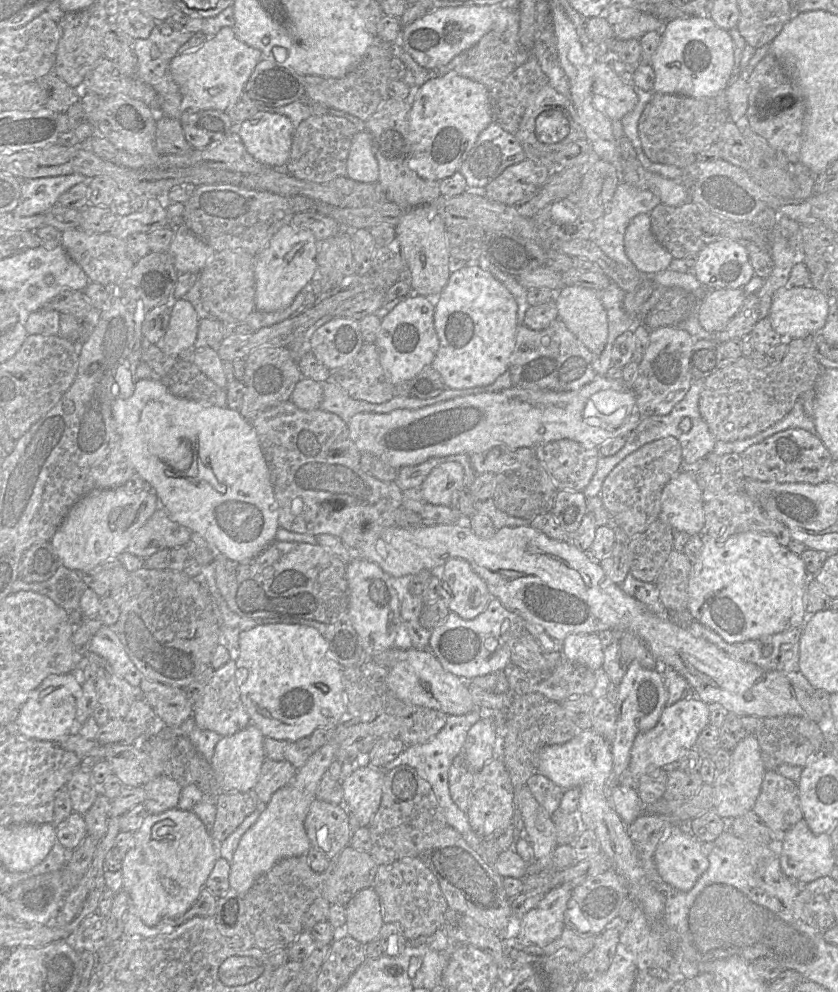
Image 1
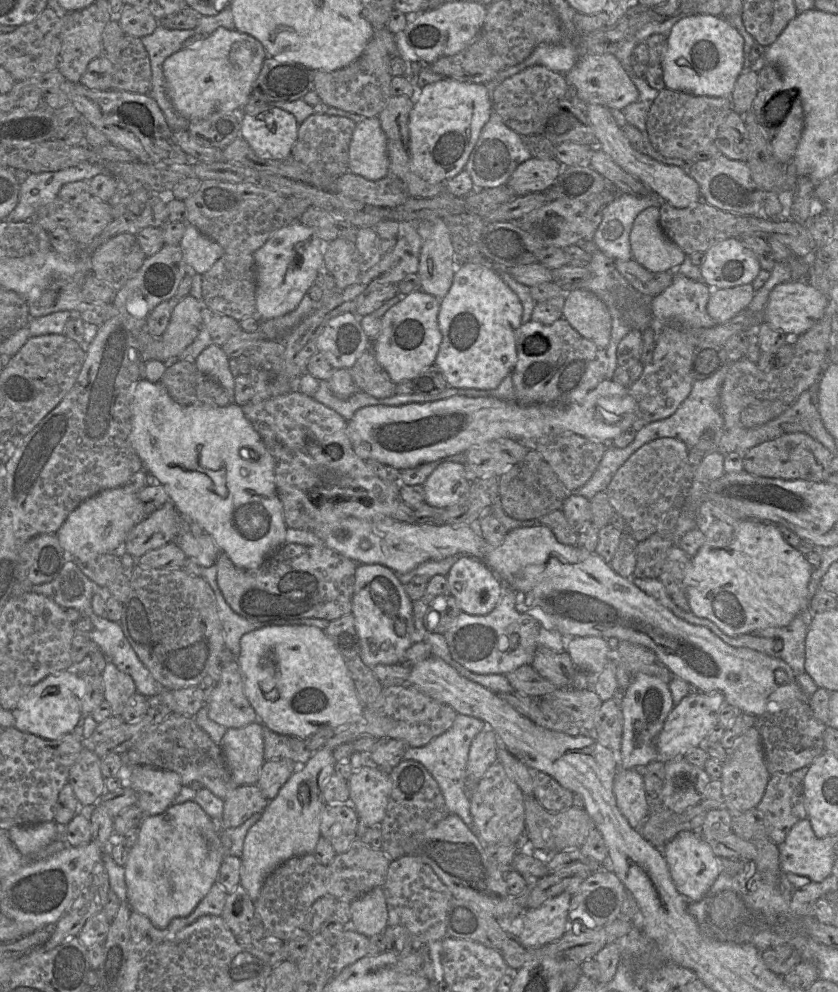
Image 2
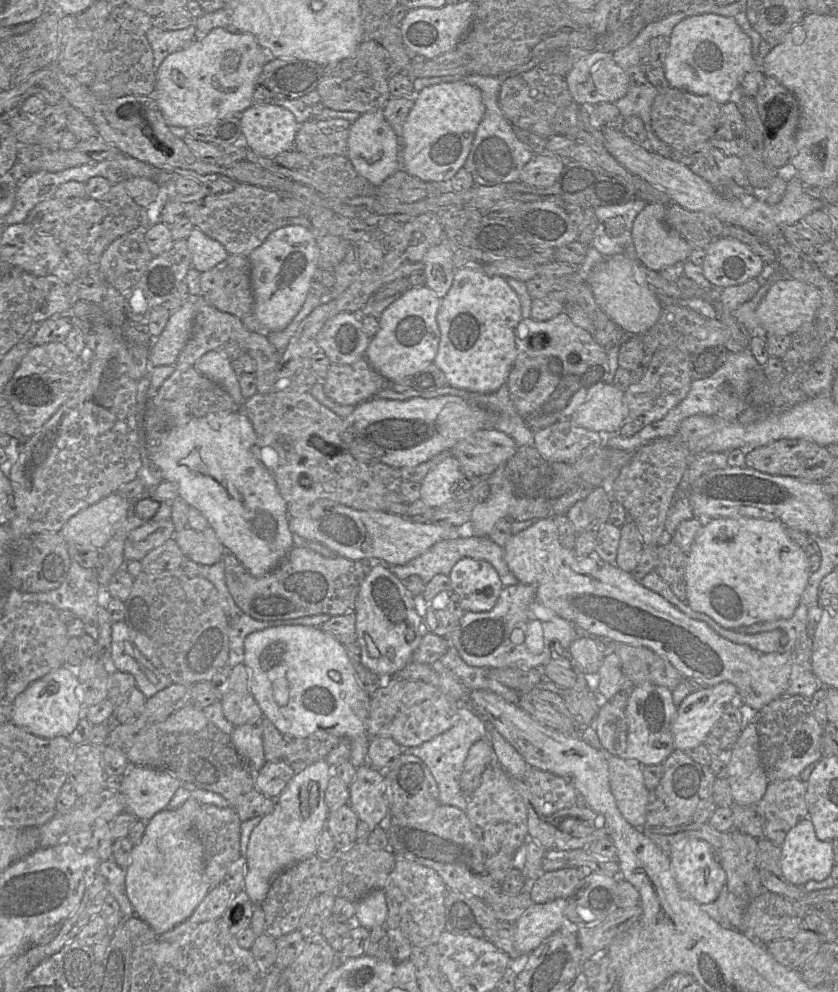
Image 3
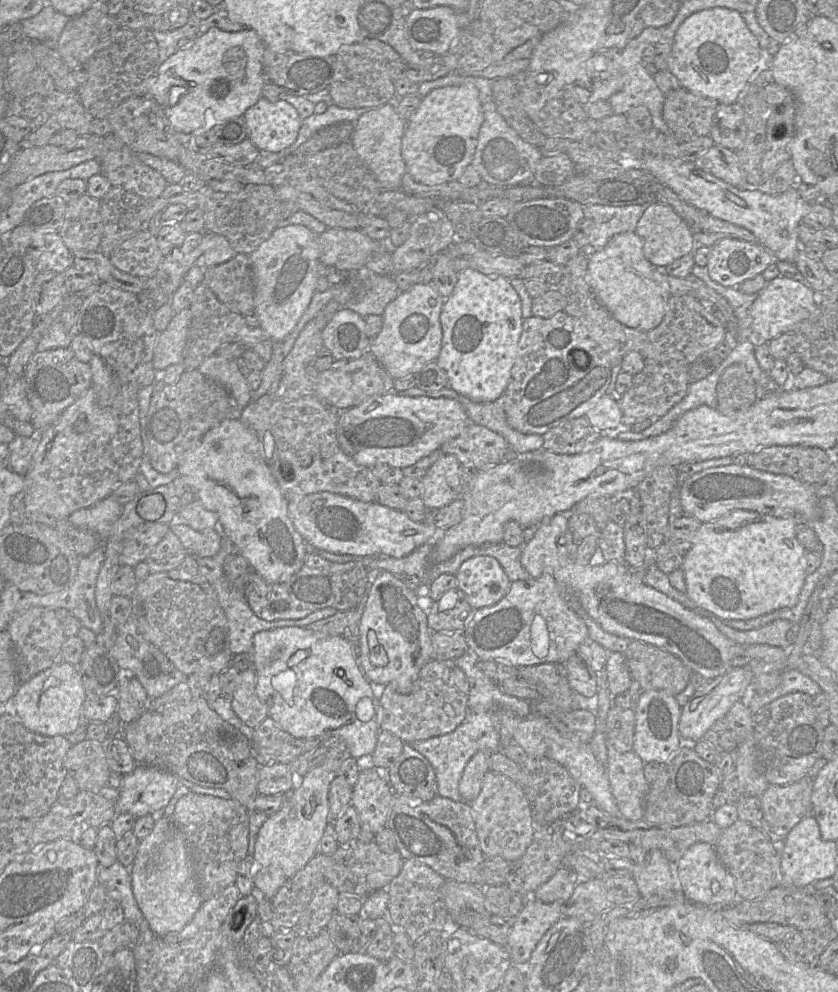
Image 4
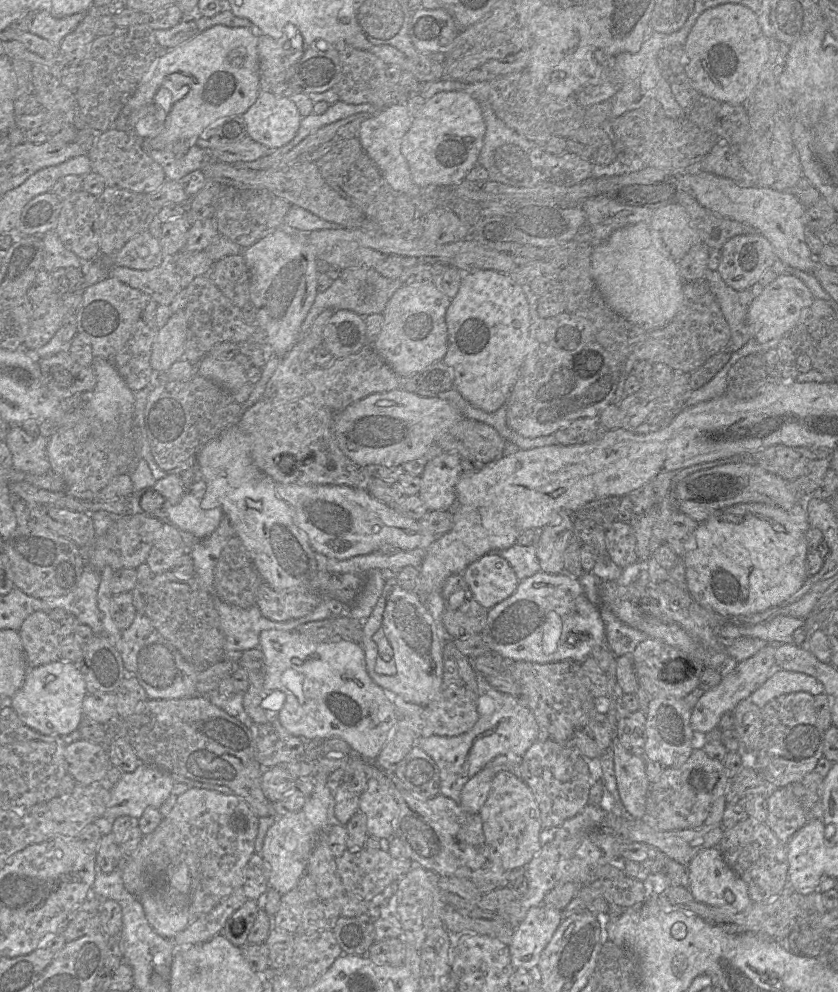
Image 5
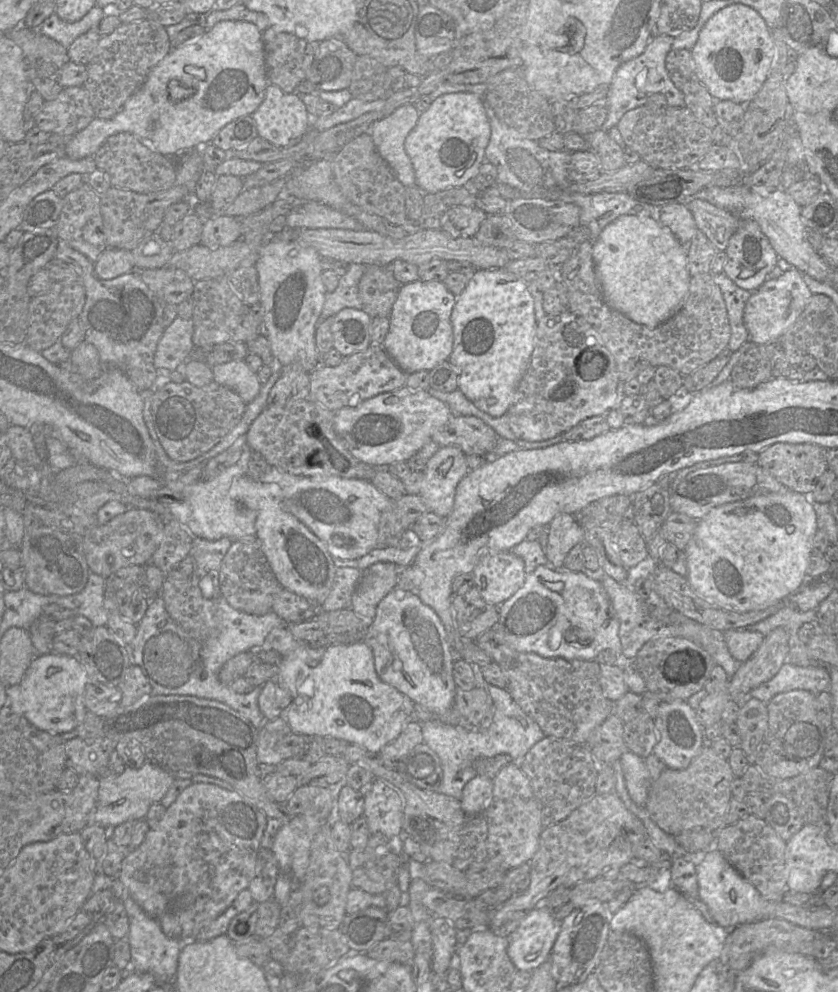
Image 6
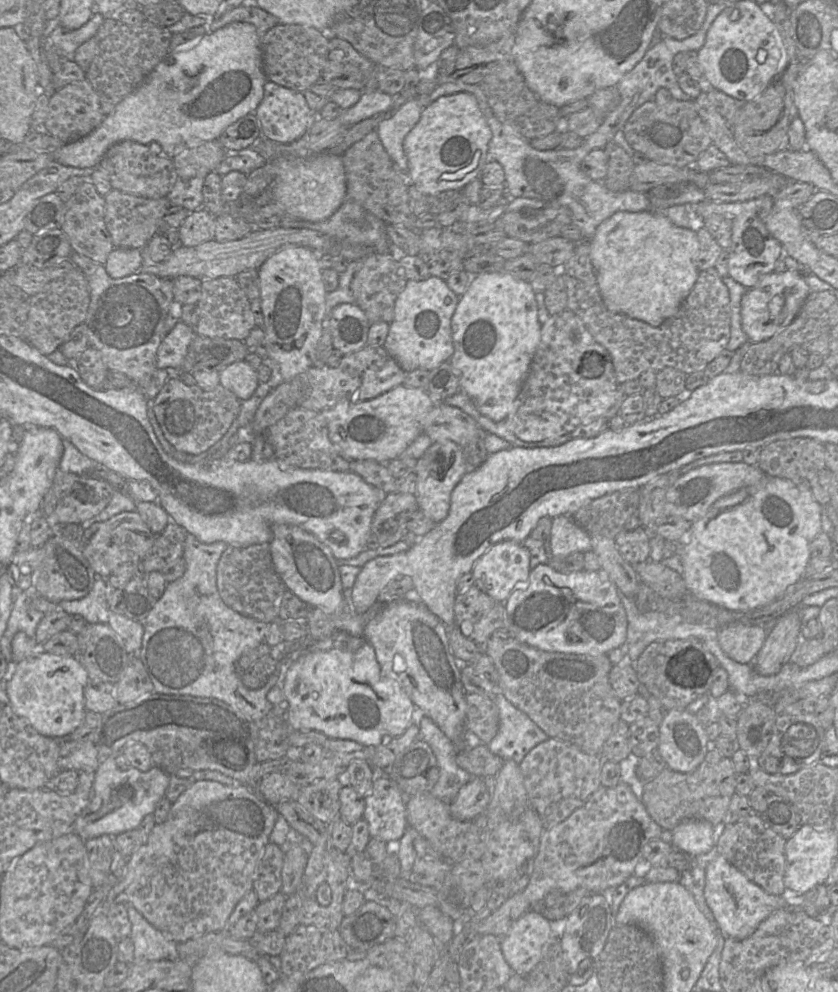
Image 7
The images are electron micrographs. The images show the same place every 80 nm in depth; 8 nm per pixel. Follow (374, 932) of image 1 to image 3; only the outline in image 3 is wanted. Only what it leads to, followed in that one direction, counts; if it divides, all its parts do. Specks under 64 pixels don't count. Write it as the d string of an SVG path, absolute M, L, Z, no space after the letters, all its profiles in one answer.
M376 889L356 902L353 924L371 930L377 926L385 926L388 915L386 895L383 889Z

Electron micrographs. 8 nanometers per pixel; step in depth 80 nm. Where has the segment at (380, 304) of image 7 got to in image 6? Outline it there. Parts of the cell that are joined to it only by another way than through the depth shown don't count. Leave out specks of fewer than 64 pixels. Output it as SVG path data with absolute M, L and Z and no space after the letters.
M367 265L358 284L362 310L372 318L389 317L401 286L390 265Z

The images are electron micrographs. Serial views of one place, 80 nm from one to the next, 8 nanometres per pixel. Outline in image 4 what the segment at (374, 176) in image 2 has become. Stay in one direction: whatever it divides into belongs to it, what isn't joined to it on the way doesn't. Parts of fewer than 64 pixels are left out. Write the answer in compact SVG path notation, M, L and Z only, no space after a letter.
M393 102L370 109L354 123L350 141L383 191L400 190L402 177L406 173L401 155L402 137L406 125L407 122L398 114Z

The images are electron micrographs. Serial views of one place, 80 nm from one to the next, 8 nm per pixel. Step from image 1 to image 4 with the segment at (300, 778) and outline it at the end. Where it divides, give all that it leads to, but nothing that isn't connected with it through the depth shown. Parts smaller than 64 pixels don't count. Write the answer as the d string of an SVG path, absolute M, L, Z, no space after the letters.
M321 765L302 777L301 785L285 793L281 808L269 816L257 834L254 850L254 887L272 899L279 888L319 853L319 843L329 822L328 792L336 773Z

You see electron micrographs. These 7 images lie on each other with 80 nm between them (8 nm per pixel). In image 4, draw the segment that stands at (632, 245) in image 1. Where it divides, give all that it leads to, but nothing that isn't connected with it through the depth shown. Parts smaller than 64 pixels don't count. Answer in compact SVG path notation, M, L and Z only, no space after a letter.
M654 203L647 207L637 223L635 233L642 239L645 258L655 267L664 269L675 260L696 249L693 234L684 219L666 204Z

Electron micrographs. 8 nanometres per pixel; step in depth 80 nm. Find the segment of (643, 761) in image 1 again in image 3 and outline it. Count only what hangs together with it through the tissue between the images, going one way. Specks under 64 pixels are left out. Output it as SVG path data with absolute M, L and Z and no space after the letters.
M720 682L714 686L702 687L687 695L677 706L670 726L674 750L688 751L700 745L710 733L713 725L720 720L726 705L737 696L737 688L730 682Z

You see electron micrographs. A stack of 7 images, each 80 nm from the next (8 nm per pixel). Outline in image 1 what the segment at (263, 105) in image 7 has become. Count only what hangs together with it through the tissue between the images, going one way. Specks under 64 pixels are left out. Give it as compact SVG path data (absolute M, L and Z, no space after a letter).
M260 111L238 125L236 132L247 152L255 160L264 166L283 168L289 158L294 130L295 128L288 117L282 114Z

